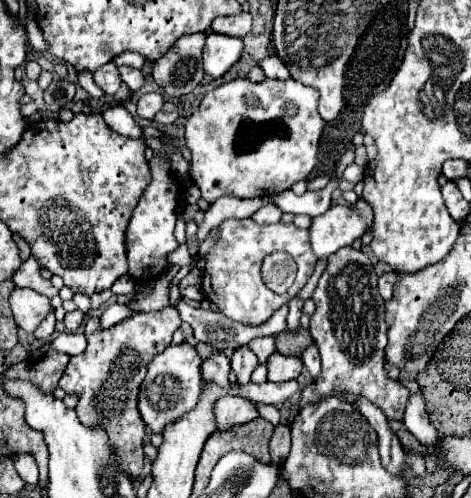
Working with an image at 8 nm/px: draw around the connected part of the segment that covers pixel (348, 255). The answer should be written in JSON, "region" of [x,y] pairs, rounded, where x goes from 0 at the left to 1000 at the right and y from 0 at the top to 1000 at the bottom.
{"region":[[[745,492],[707,508],[660,600],[673,612],[656,665],[686,733],[682,757],[669,765],[682,797],[703,797],[711,785],[732,781],[792,805],[822,841],[856,841],[868,785],[847,765],[826,761],[813,741],[822,693],[817,604],[800,584],[800,548],[788,520]]]}

